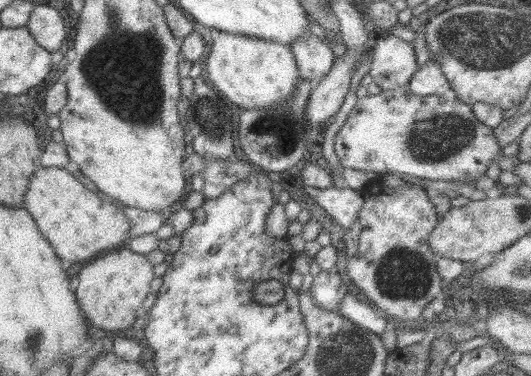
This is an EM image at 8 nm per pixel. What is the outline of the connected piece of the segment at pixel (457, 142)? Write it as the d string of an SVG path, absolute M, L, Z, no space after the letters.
M400 87L393 90L383 90L378 94L367 96L358 99L356 105L350 112L345 124L339 128L337 132L337 138L334 140L334 152L337 157L339 157L339 163L341 163L341 168L353 168L355 170L374 172L378 177L383 174L393 174L397 176L409 177L413 180L440 180L447 182L463 182L466 178L479 178L485 176L485 172L488 166L493 162L494 158L501 158L502 152L501 148L498 146L497 138L493 136L493 128L481 124L473 114L472 105L465 104L459 101L457 98L455 100L447 100L441 96L415 96L411 94L407 88Z

